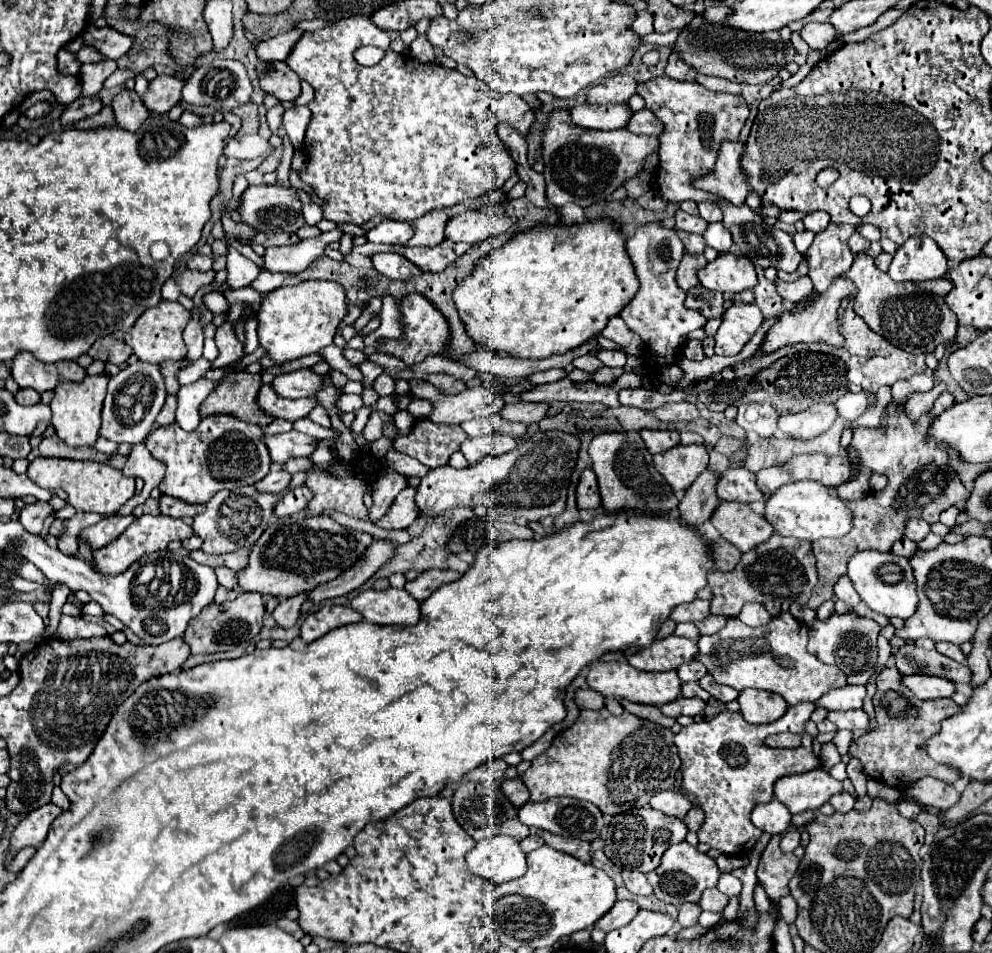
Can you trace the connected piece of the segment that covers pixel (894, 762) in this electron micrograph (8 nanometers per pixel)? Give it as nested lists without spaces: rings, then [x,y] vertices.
[[[886,667],[876,675],[876,695],[874,695],[874,709],[878,719],[878,729],[862,735],[852,741],[850,755],[862,763],[862,771],[884,785],[894,789],[908,789],[922,777],[936,777],[948,785],[954,785],[962,775],[958,769],[950,769],[948,765],[936,763],[926,753],[926,741],[938,733],[938,725],[958,713],[962,709],[952,699],[928,699],[922,701],[914,697],[906,685],[902,685],[902,675],[896,667]]]

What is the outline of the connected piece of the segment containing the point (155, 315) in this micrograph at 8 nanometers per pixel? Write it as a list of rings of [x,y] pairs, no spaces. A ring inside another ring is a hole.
[[[160,301],[156,307],[146,309],[142,317],[134,323],[134,327],[126,333],[126,343],[134,349],[134,355],[138,359],[148,361],[148,363],[162,363],[162,361],[182,361],[186,357],[186,345],[182,341],[182,331],[186,323],[190,321],[190,311],[186,311],[180,303],[172,301]]]

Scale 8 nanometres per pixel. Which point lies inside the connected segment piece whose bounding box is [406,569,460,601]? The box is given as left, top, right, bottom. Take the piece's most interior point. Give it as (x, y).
(426, 583)

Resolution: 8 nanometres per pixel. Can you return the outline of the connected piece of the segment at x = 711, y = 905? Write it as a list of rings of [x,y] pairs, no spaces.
[[[706,889],[706,893],[702,893],[700,899],[700,907],[704,911],[712,911],[712,913],[722,913],[728,905],[728,897],[724,893],[720,893],[718,889]]]

